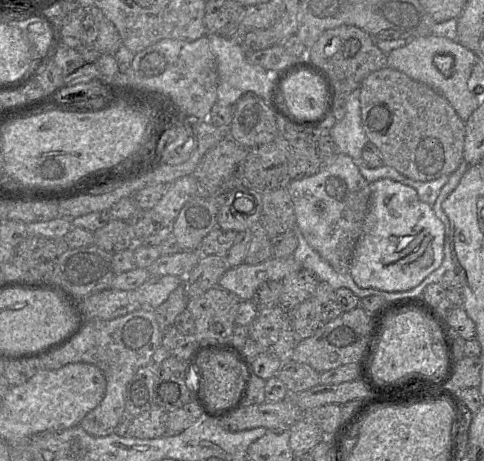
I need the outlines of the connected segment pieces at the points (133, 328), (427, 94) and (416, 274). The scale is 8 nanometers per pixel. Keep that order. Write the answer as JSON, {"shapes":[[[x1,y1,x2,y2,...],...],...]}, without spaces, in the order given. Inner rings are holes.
{"shapes":[[[140,307,112,320,91,320,67,345,39,359,34,365,39,369,57,370,69,363,84,362,97,366,106,379,106,391,102,401,91,410,79,425,92,436,107,436,125,415,126,387,133,375,147,366,162,345,163,329,153,310]],[[385,67,360,85,361,122,368,141,380,152,384,165,414,181,451,175,463,161,465,122,440,93,405,73]],[[391,179,370,183,370,206,350,262,349,272,354,282,363,289,385,292,404,292,417,287,426,277,440,267,443,261,445,228,433,207,420,200,417,191]]]}

